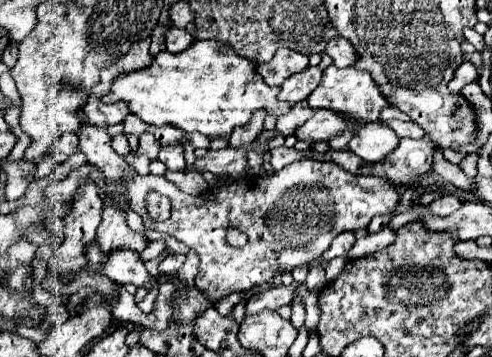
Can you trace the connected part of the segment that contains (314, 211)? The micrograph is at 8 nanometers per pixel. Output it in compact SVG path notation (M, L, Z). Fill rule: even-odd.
M81 126L79 130L79 150L87 156L87 162L97 164L105 178L111 180L119 180L123 176L135 176L133 182L127 182L125 194L131 202L131 210L137 212L147 230L157 230L157 232L165 232L173 238L177 238L179 242L183 242L185 246L189 246L201 260L199 264L199 272L195 276L195 286L199 290L205 290L205 294L209 294L209 300L213 304L217 304L219 300L223 300L225 296L233 294L233 292L243 292L243 290L251 290L255 286L263 286L267 284L275 272L287 272L295 266L303 266L303 264L311 264L313 260L317 260L333 242L333 238L345 230L357 230L357 228L367 228L367 224L371 222L373 216L377 214L391 214L399 208L401 202L401 192L397 186L393 186L389 180L385 178L377 178L377 176L353 176L347 170L343 170L341 166L335 166L333 162L321 162L315 158L301 158L297 162L291 162L289 166L285 166L283 170L271 174L271 176L263 176L259 178L259 184L253 178L243 178L233 182L231 186L223 186L217 188L213 192L201 194L201 196L191 196L181 192L173 182L169 182L165 176L139 176L139 174L131 174L129 164L111 148L111 134L107 130L101 128L93 128L93 126ZM155 190L159 194L165 194L171 200L171 218L165 222L157 222L149 216L147 212L147 194ZM229 228L237 228L239 232L245 232L249 236L247 244L241 248L233 248L231 244L227 244L227 230Z

